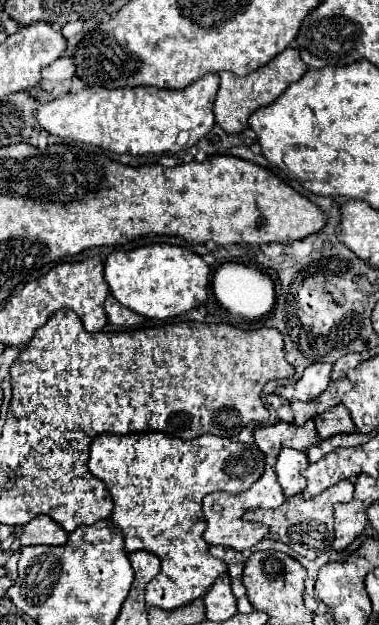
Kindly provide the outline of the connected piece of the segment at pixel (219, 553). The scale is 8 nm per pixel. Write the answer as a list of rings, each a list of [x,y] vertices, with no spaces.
[[[211,547],[209,553],[213,557],[219,557],[227,563],[227,573],[231,577],[231,587],[233,587],[233,595],[239,599],[239,597],[245,597],[245,587],[243,587],[243,581],[241,581],[241,575],[243,575],[243,565],[245,565],[245,557],[239,553],[239,551],[233,551],[233,549],[227,549],[227,547]]]

